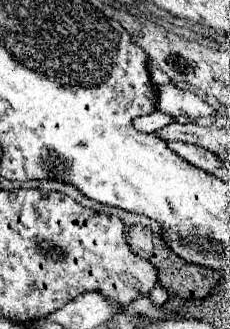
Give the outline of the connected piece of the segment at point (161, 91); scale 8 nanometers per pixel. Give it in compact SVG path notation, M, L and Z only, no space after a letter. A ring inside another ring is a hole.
M156 85L156 109L168 113L172 117L186 115L186 117L200 117L212 115L212 107L204 103L190 91L184 91L176 85Z

